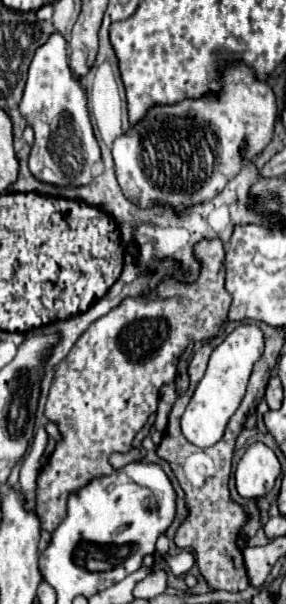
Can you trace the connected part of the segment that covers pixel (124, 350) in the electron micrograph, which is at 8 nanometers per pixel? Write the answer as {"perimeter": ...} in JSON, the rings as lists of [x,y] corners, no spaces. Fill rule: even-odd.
{"perimeter":[[[200,240],[194,244],[194,258],[202,264],[200,278],[196,282],[180,282],[172,274],[166,276],[152,292],[136,298],[126,298],[120,306],[110,310],[100,320],[92,322],[86,332],[76,340],[68,358],[56,368],[56,380],[50,388],[46,402],[46,418],[52,420],[62,438],[48,464],[40,470],[36,488],[36,516],[44,530],[52,532],[66,518],[66,498],[70,492],[82,488],[92,478],[112,474],[114,468],[108,462],[112,452],[130,452],[132,440],[146,424],[148,416],[158,408],[158,390],[164,384],[172,384],[176,378],[176,364],[190,340],[210,340],[218,334],[220,326],[228,318],[230,294],[224,288],[224,244],[222,240]],[[156,322],[166,322],[166,332],[156,332]]]}

